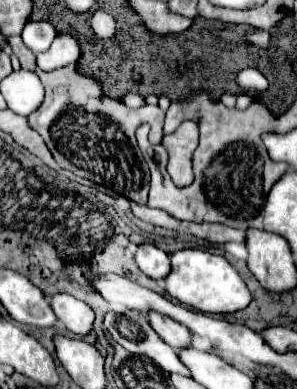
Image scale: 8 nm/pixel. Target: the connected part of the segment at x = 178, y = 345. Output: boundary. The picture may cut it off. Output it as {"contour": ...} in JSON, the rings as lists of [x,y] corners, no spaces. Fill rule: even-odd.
{"contour":[[[149,313],[149,319],[151,319],[151,327],[157,331],[157,335],[163,337],[163,341],[167,345],[171,345],[175,351],[181,351],[191,345],[191,331],[187,327],[183,327],[177,321],[163,317],[159,313]]]}

